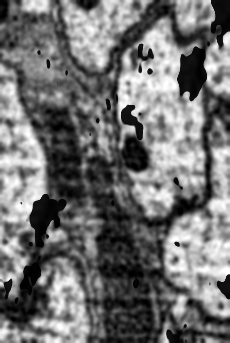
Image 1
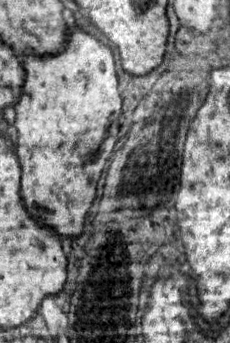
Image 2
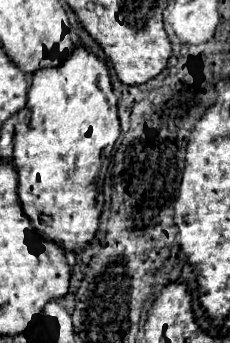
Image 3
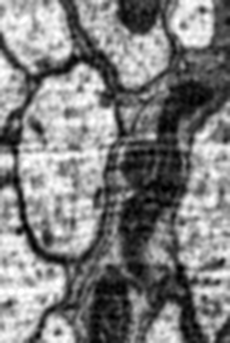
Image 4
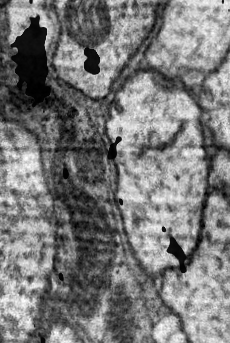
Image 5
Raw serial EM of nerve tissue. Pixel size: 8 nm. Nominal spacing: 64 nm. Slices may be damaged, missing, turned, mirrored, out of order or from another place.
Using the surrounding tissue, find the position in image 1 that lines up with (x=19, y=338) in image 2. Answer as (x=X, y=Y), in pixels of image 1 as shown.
(x=211, y=342)

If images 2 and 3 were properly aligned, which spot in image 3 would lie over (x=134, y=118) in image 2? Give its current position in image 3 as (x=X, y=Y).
(x=130, y=118)

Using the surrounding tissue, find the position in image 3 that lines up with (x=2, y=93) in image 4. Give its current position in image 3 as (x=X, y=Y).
(x=0, y=100)

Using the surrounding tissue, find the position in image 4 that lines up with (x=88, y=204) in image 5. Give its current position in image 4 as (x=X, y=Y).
(x=139, y=200)

